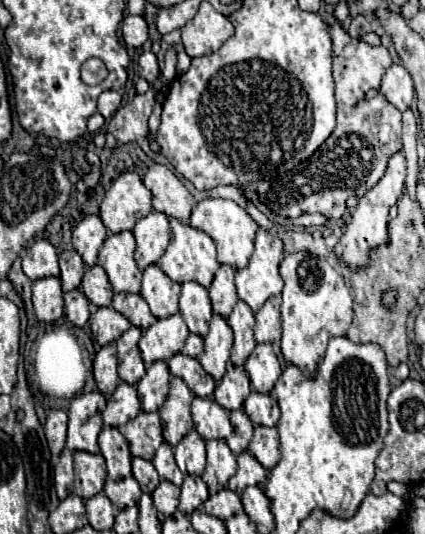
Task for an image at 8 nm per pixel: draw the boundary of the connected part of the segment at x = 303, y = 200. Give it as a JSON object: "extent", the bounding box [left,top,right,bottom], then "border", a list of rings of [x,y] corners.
{"extent":[256,21,402,219],"border":[[[340,21],[332,23],[330,35],[334,41],[336,129],[292,171],[256,185],[262,203],[288,219],[304,213],[322,213],[328,219],[340,219],[346,213],[346,199],[366,195],[382,179],[390,155],[402,147],[402,113],[380,91],[374,99],[364,99],[368,89],[380,87],[384,73],[392,65],[388,49],[352,39]]]}

